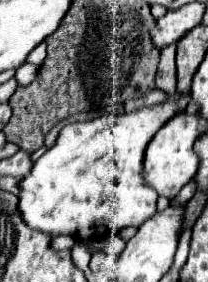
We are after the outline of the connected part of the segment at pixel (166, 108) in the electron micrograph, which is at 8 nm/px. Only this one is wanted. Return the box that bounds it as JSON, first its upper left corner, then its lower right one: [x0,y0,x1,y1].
[19,93,191,241]

